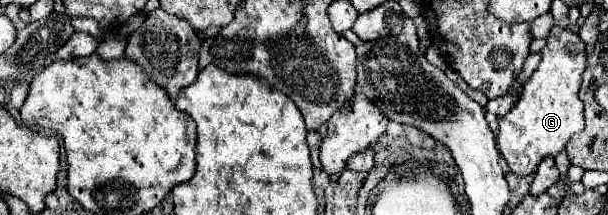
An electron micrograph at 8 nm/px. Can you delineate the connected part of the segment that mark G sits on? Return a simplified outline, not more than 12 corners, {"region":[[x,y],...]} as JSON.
{"region":[[553,27],[497,147],[531,175],[583,131],[587,67],[577,33]]}

